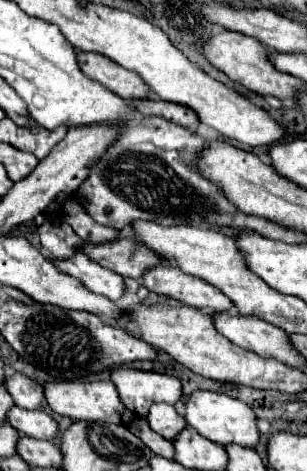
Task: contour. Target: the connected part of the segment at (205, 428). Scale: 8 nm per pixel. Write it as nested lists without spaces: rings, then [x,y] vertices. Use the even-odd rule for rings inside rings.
[[[197,391],[189,397],[189,401],[185,403],[185,419],[187,425],[193,427],[197,433],[201,433],[203,437],[211,439],[213,443],[219,445],[241,445],[241,447],[249,447],[253,449],[259,443],[259,429],[257,429],[257,415],[253,413],[253,409],[245,403],[241,403],[239,399],[233,399],[225,393],[209,393],[209,391]]]

